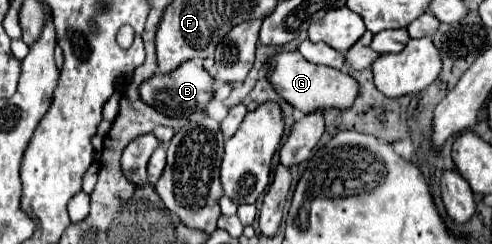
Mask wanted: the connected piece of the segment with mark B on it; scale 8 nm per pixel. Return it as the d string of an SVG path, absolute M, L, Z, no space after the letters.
M187 61L187 63L181 63L175 71L167 75L155 73L151 79L143 81L139 85L139 95L147 105L155 107L159 113L167 117L189 117L193 113L201 113L203 107L213 97L213 79L201 67L199 61Z

